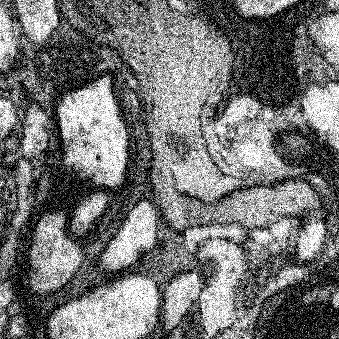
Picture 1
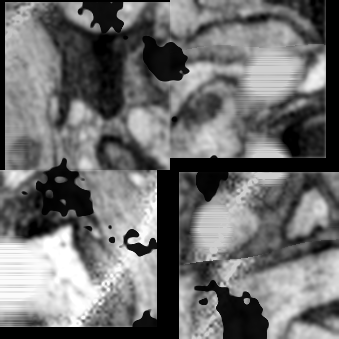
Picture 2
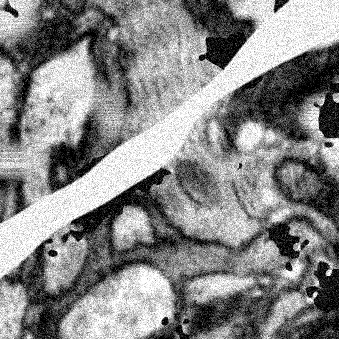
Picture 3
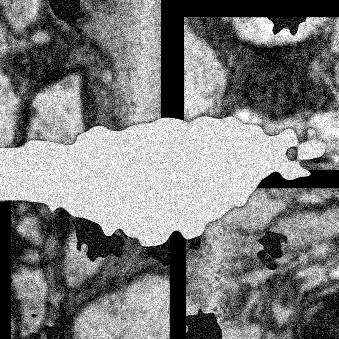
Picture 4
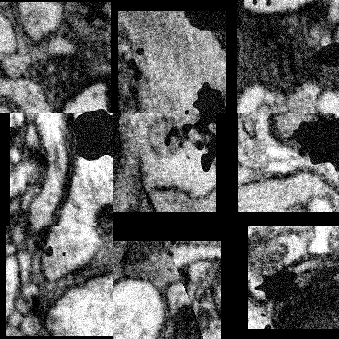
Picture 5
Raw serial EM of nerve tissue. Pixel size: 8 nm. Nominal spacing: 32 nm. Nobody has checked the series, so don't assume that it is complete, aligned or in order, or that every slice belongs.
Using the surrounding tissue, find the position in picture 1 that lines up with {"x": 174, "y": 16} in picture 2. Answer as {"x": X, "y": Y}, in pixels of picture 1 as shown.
{"x": 201, "y": 182}

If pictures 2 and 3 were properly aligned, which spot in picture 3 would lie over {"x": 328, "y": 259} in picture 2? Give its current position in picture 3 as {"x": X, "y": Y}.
{"x": 132, "y": 279}

